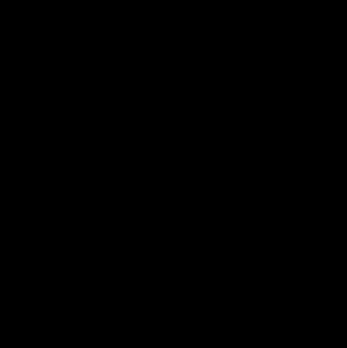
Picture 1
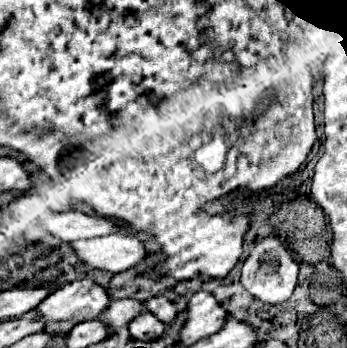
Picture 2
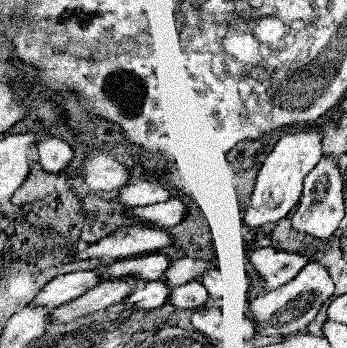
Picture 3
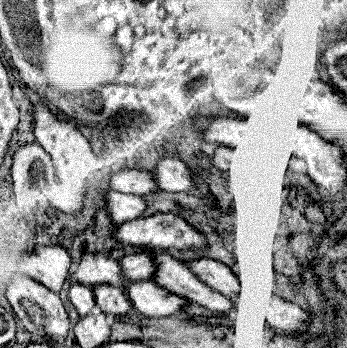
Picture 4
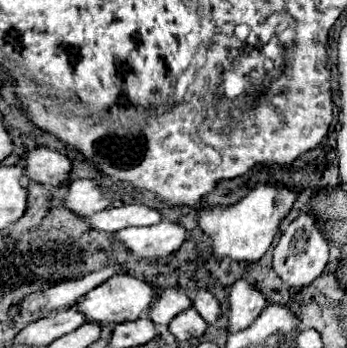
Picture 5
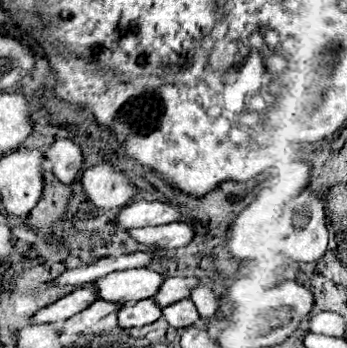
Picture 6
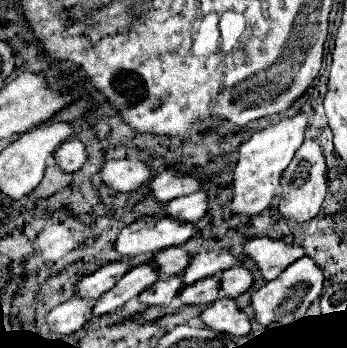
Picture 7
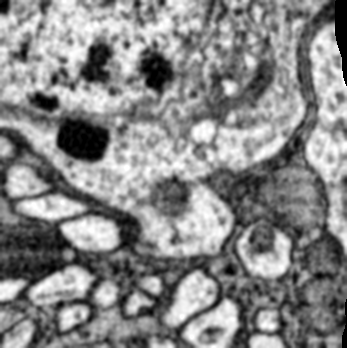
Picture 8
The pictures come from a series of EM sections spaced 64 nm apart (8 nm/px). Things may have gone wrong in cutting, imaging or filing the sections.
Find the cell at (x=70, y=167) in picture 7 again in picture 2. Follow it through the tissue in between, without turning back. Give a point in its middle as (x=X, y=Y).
(x=5, y=175)

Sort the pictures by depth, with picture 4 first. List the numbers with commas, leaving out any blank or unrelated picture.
4, 7, 3, 6, 5, 2, 8

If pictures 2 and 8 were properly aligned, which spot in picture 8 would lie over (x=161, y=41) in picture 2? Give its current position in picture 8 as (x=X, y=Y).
(x=158, y=8)

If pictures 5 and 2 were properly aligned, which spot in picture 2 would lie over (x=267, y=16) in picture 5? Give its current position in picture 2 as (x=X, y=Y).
(x=251, y=44)

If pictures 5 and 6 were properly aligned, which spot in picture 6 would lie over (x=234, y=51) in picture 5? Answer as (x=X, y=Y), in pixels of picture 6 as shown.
(x=258, y=47)

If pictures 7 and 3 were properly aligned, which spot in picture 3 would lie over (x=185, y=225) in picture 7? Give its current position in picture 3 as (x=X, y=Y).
(x=176, y=227)

